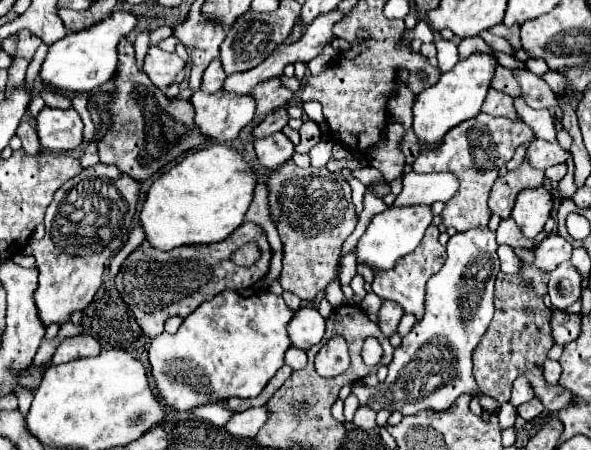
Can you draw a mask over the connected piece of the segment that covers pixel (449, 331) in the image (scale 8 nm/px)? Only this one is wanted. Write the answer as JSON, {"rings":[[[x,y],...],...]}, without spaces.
{"rings":[[[488,226],[458,232],[448,240],[448,258],[442,270],[428,280],[424,318],[414,324],[402,338],[400,348],[394,350],[386,382],[374,388],[360,382],[352,386],[352,394],[360,404],[376,406],[376,410],[390,408],[408,416],[428,408],[448,410],[464,392],[482,394],[472,374],[472,350],[482,340],[494,316],[492,292],[496,274],[500,272],[496,248],[496,234]]]}

